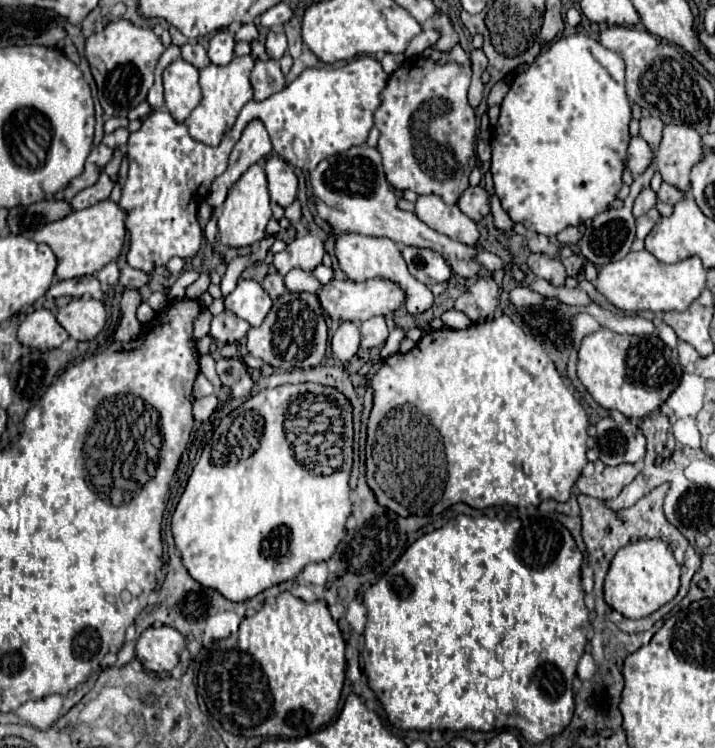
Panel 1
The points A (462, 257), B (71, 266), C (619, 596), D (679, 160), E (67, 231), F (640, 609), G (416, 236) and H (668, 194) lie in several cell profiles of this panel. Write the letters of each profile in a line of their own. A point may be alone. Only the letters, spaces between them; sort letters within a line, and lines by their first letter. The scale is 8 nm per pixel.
A G
B E
C F
D
H

